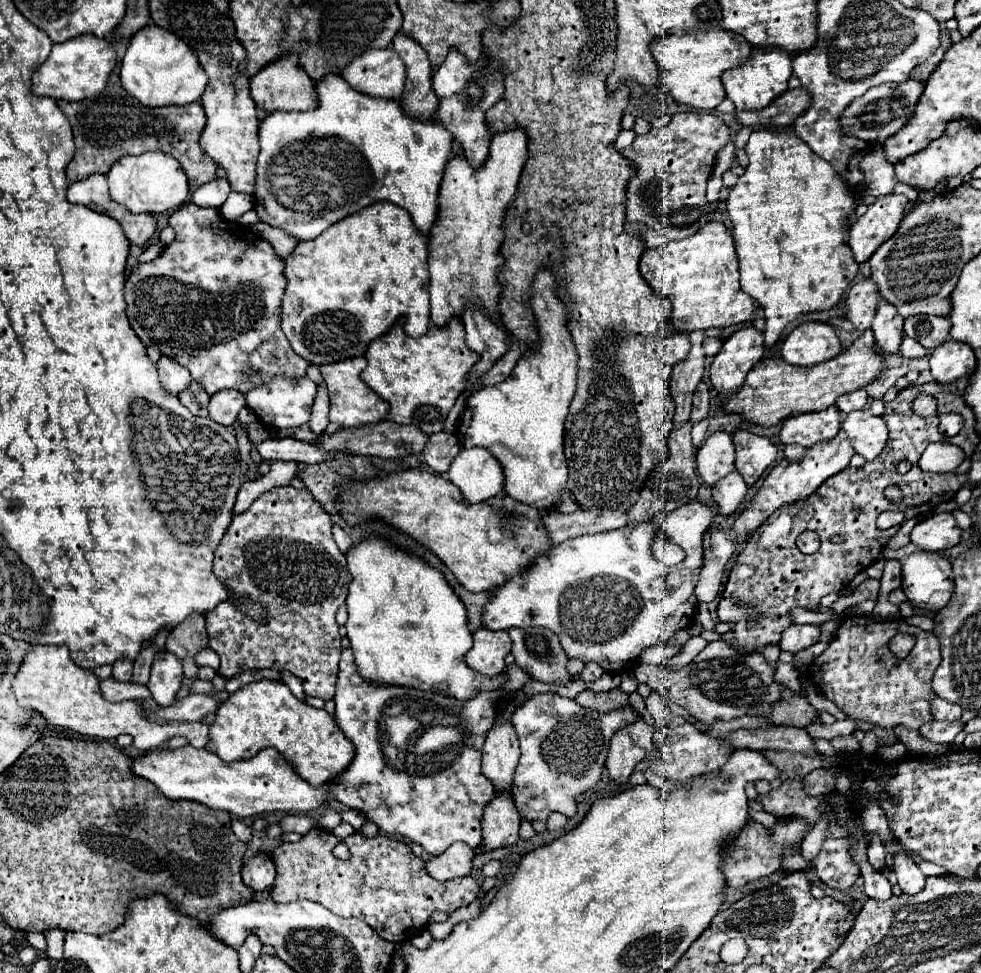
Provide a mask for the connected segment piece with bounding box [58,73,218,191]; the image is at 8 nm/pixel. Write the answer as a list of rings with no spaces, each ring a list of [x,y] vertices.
[[[112,73],[106,89],[98,97],[78,103],[58,101],[58,105],[70,119],[76,141],[76,155],[66,167],[70,183],[88,177],[90,173],[108,173],[112,163],[116,163],[122,155],[140,155],[144,151],[162,151],[176,157],[188,175],[192,191],[216,179],[218,163],[208,157],[198,145],[200,133],[206,125],[206,113],[198,101],[182,107],[172,105],[150,109],[140,105],[134,97],[126,95],[126,91],[120,87],[118,75]]]

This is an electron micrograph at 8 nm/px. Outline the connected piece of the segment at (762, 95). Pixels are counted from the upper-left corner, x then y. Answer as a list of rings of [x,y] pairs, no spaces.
[[[756,47],[750,53],[750,57],[744,61],[744,65],[722,73],[722,85],[726,89],[726,97],[736,105],[736,109],[762,109],[774,97],[778,97],[788,89],[790,75],[792,75],[792,65],[790,65],[790,53],[786,49]]]

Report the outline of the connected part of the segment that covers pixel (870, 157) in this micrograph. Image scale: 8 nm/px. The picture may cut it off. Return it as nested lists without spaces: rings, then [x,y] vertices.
[[[882,147],[870,149],[870,153],[862,159],[862,171],[864,171],[864,193],[866,195],[888,195],[892,193],[894,185],[898,183],[894,175],[894,165],[884,157]]]

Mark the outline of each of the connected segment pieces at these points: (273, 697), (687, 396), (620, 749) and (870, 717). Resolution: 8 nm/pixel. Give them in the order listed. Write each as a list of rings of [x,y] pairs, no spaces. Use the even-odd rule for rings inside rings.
[[[262,679],[244,685],[218,707],[216,719],[210,725],[210,743],[206,749],[216,753],[222,761],[238,761],[250,759],[266,747],[278,749],[288,761],[292,761],[298,775],[310,785],[322,785],[324,781],[342,775],[352,763],[356,751],[326,709],[316,709],[300,701],[282,681]]]
[[[692,331],[690,343],[692,349],[688,357],[674,367],[672,381],[670,381],[670,393],[676,401],[676,413],[674,413],[674,429],[680,429],[682,425],[690,423],[690,411],[692,411],[692,395],[696,385],[700,383],[704,375],[704,351],[702,351],[704,333]]]
[[[636,719],[630,725],[624,725],[618,733],[614,733],[606,759],[606,769],[614,781],[628,781],[636,765],[654,747],[652,735],[654,729],[644,719]]]
[[[850,615],[840,623],[828,649],[814,659],[808,677],[822,689],[824,697],[834,701],[854,721],[870,721],[886,731],[896,727],[918,729],[934,719],[930,701],[936,695],[930,681],[938,665],[940,643],[932,631],[906,625],[902,619],[878,621],[866,615]],[[896,633],[910,633],[916,639],[906,659],[898,659],[888,647],[888,641]]]

